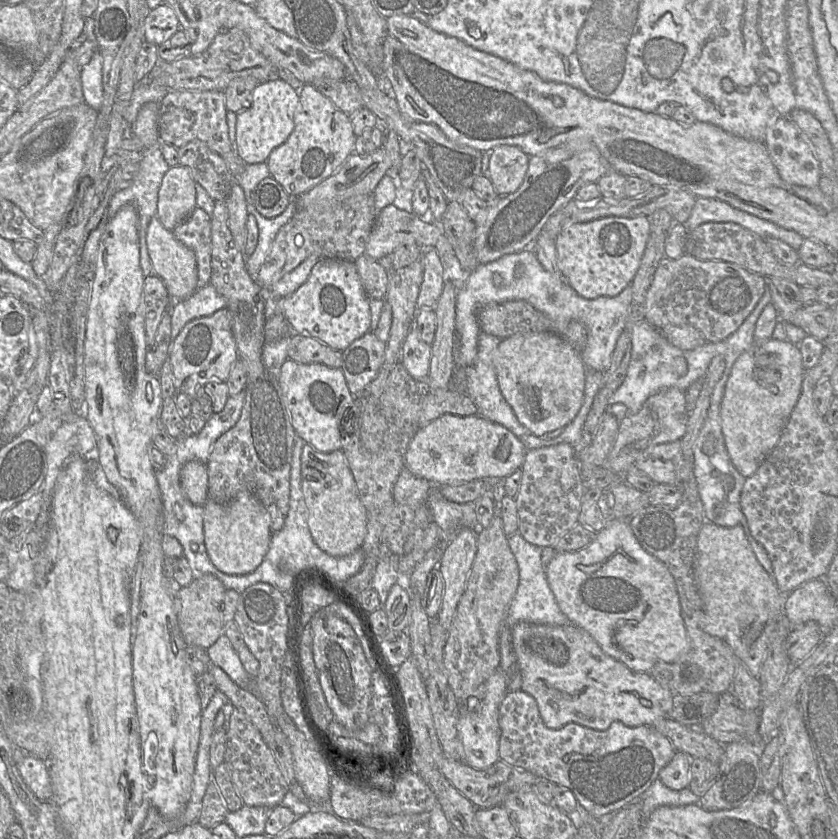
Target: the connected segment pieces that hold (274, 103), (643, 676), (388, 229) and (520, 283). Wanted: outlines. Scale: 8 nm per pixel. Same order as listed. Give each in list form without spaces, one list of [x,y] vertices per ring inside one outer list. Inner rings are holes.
[[[282,79],[258,84],[249,108],[237,113],[235,151],[246,164],[266,163],[270,153],[293,132],[300,102],[299,91]]]
[[[512,623],[508,628],[516,656],[516,669],[509,678],[509,690],[520,689],[537,702],[544,724],[552,729],[577,723],[605,730],[613,722],[628,726],[649,726],[665,717],[673,696],[649,673],[636,672],[607,655],[585,630],[576,625]]]
[[[388,205],[378,212],[375,225],[366,245],[365,254],[375,260],[392,253],[404,242],[416,242],[421,247],[433,246],[441,259],[442,256],[453,252],[445,232],[438,224],[424,222],[413,212],[408,213],[394,205]]]
[[[531,249],[506,254],[492,262],[478,265],[469,271],[466,282],[458,278],[451,282],[456,287],[457,368],[467,368],[477,356],[478,337],[483,333],[477,319],[479,310],[488,304],[523,300],[550,318],[558,333],[562,333],[573,320],[582,323],[587,332],[586,345],[581,353],[582,359],[588,368],[604,372],[611,364],[617,341],[626,328],[632,303],[629,286],[614,297],[600,296],[589,299],[580,296],[562,276],[545,269]]]

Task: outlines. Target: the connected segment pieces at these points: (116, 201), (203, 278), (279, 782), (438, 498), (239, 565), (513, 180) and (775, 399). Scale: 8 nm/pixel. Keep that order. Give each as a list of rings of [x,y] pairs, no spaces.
[[[159,145],[153,149],[149,149],[145,152],[143,158],[139,162],[139,169],[136,176],[133,178],[133,184],[128,188],[117,191],[110,198],[107,206],[107,219],[113,217],[121,208],[127,205],[133,205],[136,208],[139,217],[137,228],[140,247],[140,266],[145,277],[153,274],[153,268],[145,241],[146,230],[151,219],[156,217],[157,198],[160,184],[169,168],[170,166],[166,163]]]
[[[200,207],[173,230],[173,235],[194,252],[198,272],[198,288],[210,284],[211,279],[211,219]]]
[[[233,708],[226,731],[225,765],[233,785],[247,806],[263,806],[272,809],[281,802],[290,790],[290,784],[282,775],[272,751],[264,741],[259,730],[245,713]]]
[[[432,486],[427,499],[434,521],[445,533],[454,533],[462,528],[480,529],[475,503],[455,503],[445,499],[439,491],[439,486]]]
[[[239,493],[227,503],[207,500],[204,504],[204,543],[213,565],[231,575],[253,572],[266,556],[272,531],[271,517],[263,503],[252,493]]]
[[[501,145],[489,153],[486,176],[500,196],[515,192],[528,170],[529,156],[518,147]]]
[[[771,338],[755,343],[735,361],[725,384],[720,419],[729,457],[745,478],[752,476],[779,442],[801,394],[805,368],[797,345]]]

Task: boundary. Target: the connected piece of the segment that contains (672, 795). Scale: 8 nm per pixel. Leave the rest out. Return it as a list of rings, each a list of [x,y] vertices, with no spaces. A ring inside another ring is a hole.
[[[657,779],[634,801],[642,805],[642,815],[645,822],[648,816],[660,806],[699,804],[699,797],[696,796],[689,787],[681,790],[672,790]]]

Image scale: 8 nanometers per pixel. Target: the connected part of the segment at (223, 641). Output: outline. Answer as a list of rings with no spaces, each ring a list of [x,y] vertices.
[[[225,635],[220,636],[206,652],[211,663],[219,667],[238,687],[250,690],[251,676],[244,670],[236,650]]]

